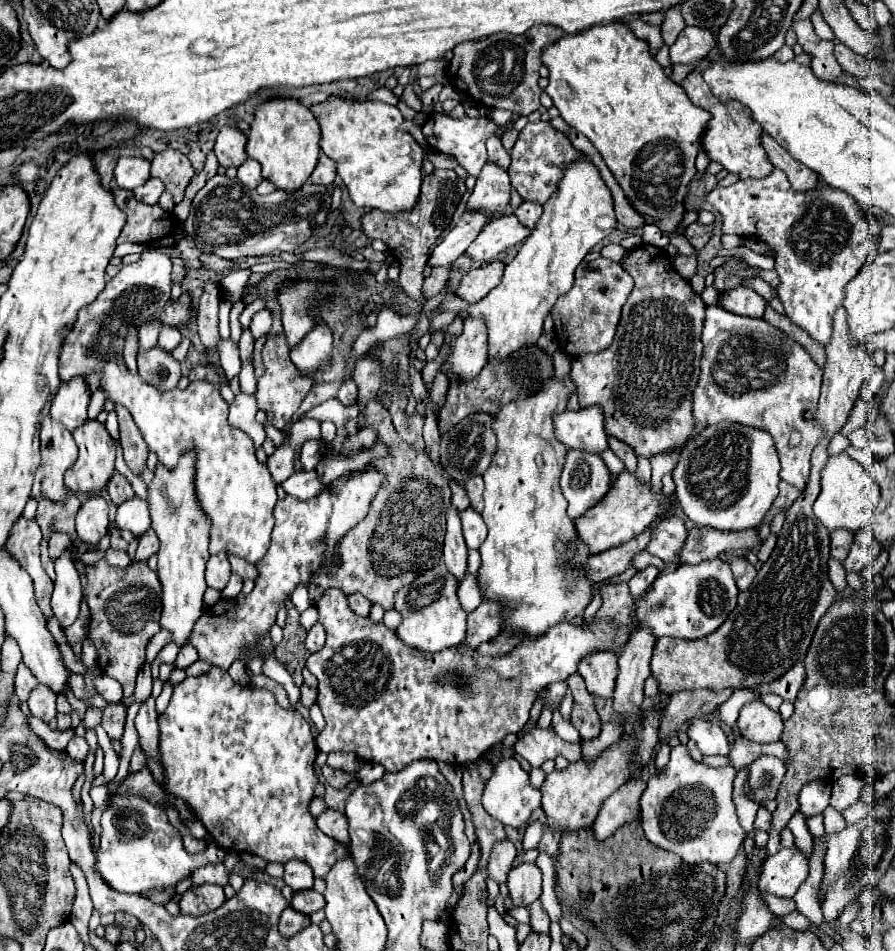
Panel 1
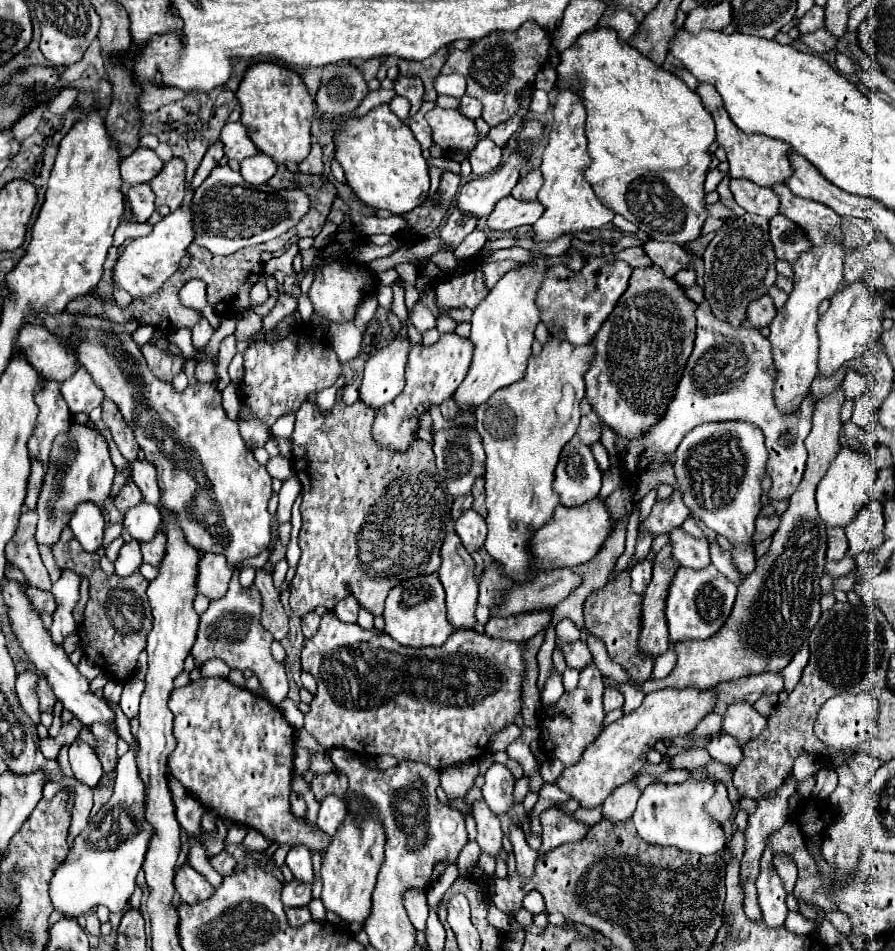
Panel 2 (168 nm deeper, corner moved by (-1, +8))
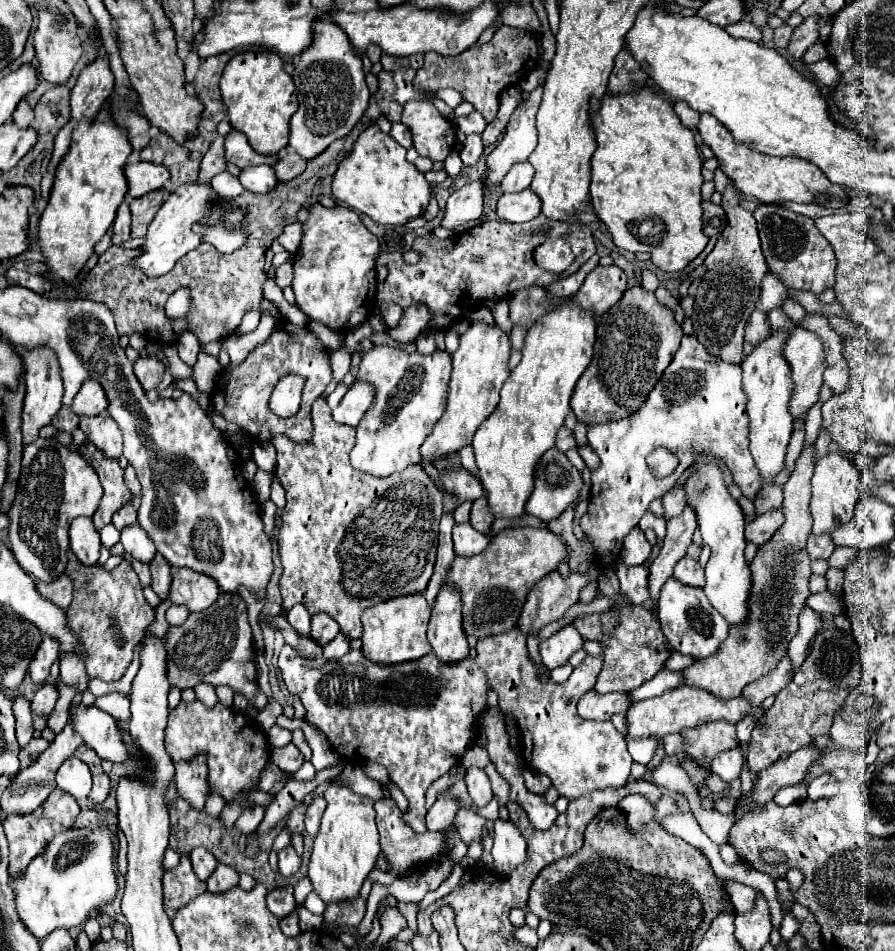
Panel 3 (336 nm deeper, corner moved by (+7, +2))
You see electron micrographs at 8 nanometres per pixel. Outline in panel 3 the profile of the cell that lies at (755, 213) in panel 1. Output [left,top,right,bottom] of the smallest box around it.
[742,332,792,486]

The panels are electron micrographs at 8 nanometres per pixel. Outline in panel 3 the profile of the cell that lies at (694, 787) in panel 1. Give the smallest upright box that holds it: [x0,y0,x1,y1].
[620,794,654,830]

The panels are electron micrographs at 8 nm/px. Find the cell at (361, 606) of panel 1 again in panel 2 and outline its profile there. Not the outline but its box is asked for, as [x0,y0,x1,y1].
[334,596,360,622]

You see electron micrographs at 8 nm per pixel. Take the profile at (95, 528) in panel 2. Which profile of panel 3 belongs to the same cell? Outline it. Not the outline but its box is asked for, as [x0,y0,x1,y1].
[70,518,100,566]

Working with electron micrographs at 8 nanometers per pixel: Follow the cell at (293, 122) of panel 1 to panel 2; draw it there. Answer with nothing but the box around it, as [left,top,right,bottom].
[236,62,314,166]

